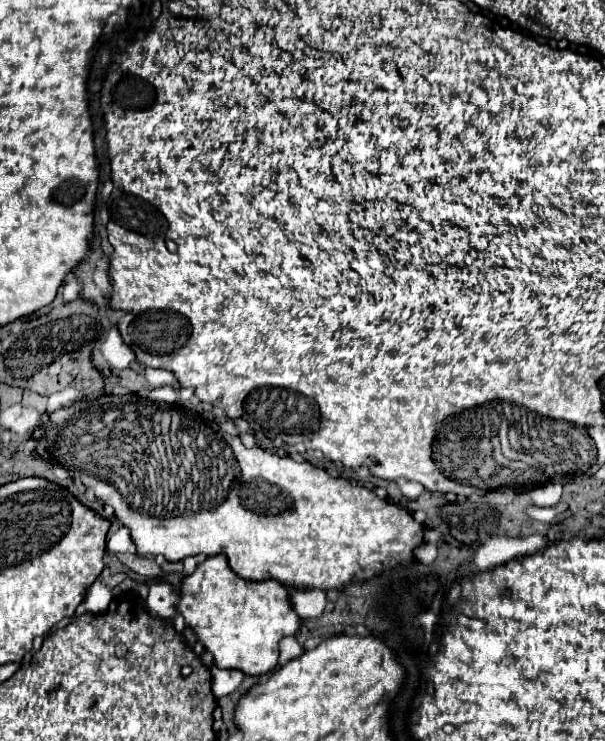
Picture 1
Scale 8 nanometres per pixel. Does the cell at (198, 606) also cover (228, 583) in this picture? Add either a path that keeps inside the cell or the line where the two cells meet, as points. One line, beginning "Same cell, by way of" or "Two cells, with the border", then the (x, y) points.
Same cell, by way of (215, 598)

